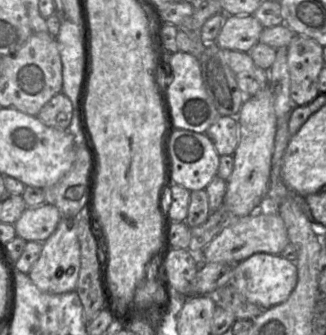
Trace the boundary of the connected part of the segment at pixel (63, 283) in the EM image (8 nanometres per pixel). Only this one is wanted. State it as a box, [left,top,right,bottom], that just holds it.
[28,217,80,294]

